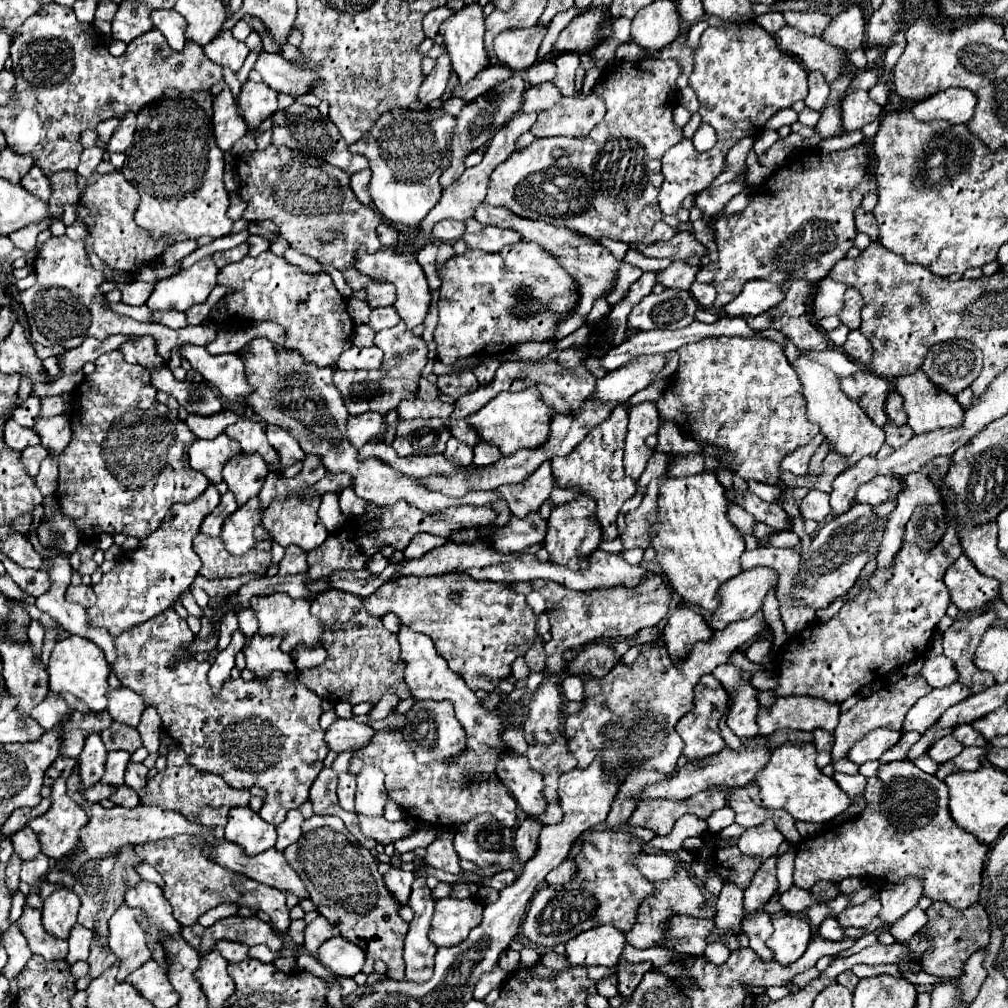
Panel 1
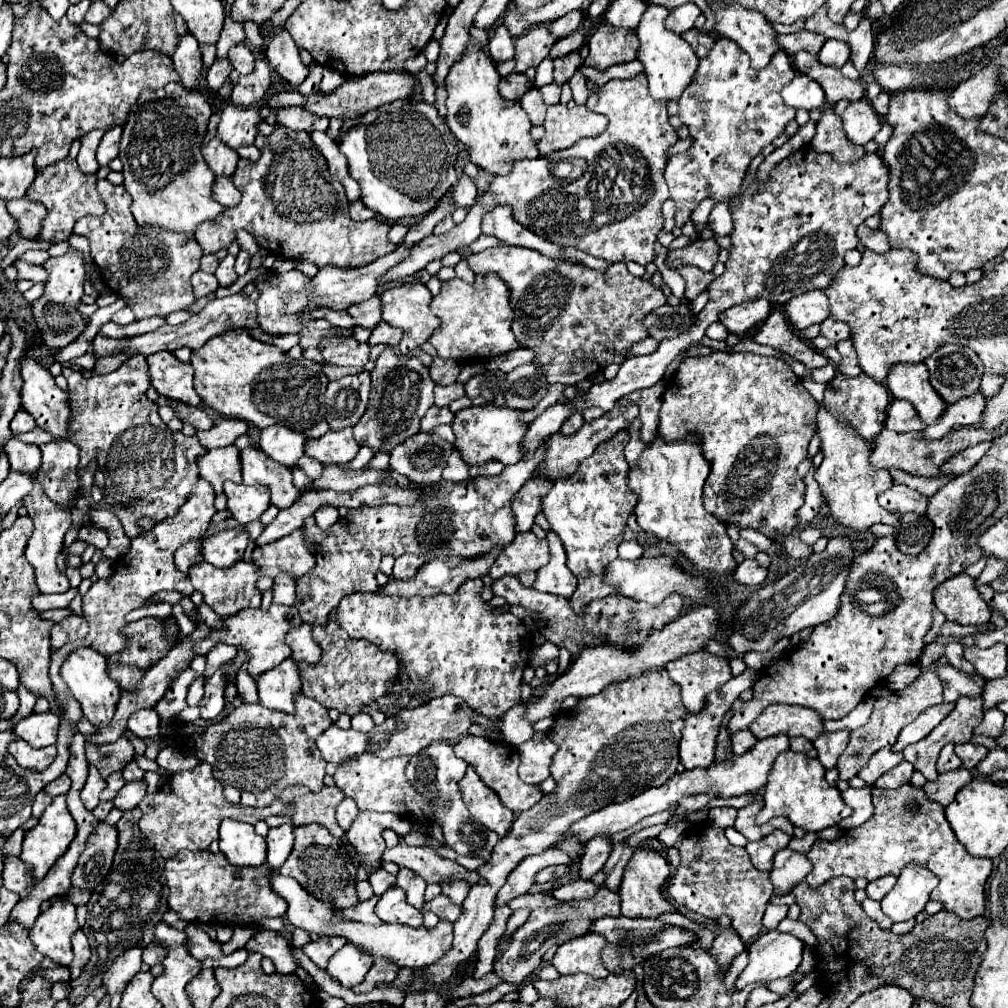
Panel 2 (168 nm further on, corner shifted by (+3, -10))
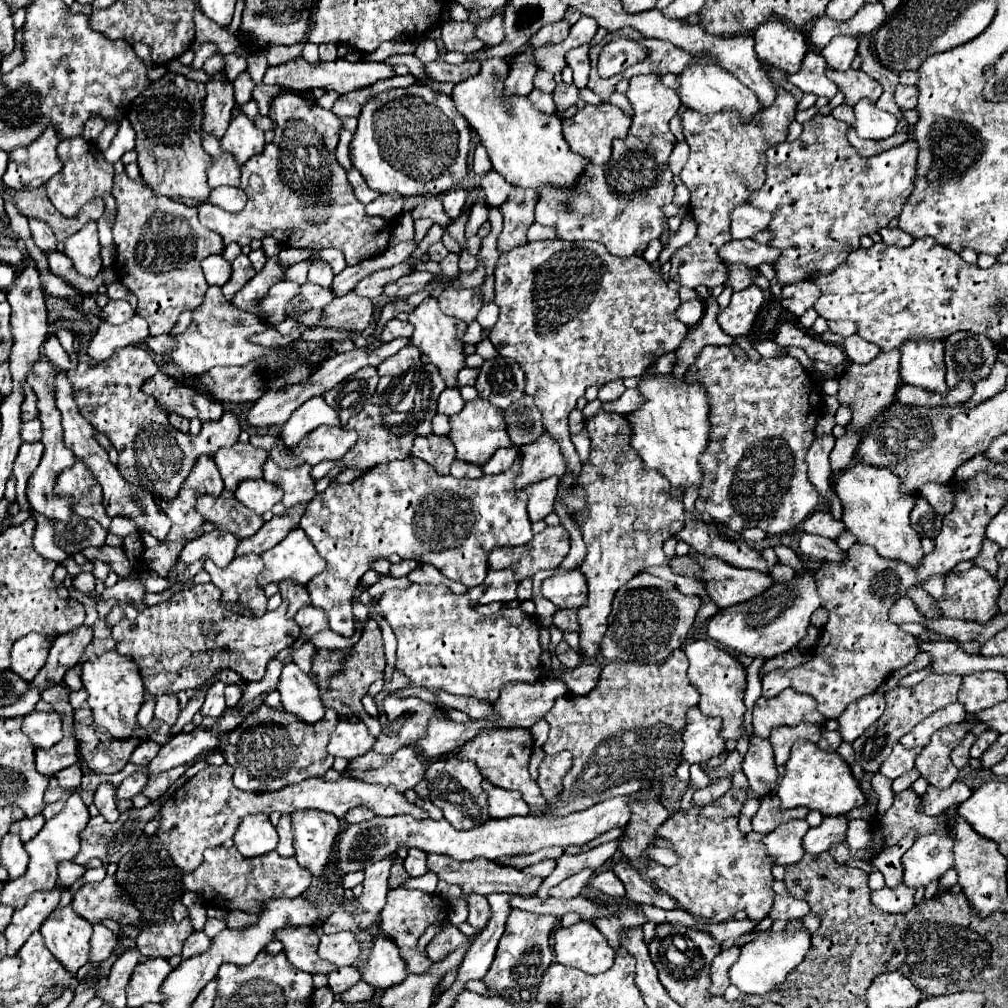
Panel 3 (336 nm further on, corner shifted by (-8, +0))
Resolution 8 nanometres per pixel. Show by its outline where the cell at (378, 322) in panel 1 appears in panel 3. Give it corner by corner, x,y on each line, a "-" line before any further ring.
390,319
386,325
384,325
384,331
380,333
380,341
388,343
396,337
410,337
412,335
412,325
410,323
404,323
404,321
398,321
398,319

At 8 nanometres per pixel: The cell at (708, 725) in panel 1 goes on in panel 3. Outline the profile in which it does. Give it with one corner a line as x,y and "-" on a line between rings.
690,707
686,729
682,733
684,749
682,749
680,761
688,765
704,763
724,753
724,739
718,735
720,727
722,727
720,719
706,717
696,707

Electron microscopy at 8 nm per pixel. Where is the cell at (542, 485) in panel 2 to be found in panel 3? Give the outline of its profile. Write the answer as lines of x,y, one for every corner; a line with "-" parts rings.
558,477
544,479
540,483
532,483
530,487
518,491
518,499
526,501
528,505
528,515
530,521
540,521
548,513
554,511
554,501
556,501
556,489
558,489

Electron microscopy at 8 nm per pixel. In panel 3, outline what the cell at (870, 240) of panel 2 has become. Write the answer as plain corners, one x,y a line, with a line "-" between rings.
884,227
878,231
882,235
882,241
886,245
896,245
896,247
910,247
914,243
914,237
906,235
904,231
900,229
890,229
890,227

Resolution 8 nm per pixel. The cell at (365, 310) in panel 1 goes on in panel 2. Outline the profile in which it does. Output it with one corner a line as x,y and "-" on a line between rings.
321,307
321,309
317,309
317,313
319,313
323,319
327,319
331,325
341,327
341,329
351,329
351,327
355,325
355,321
351,319
351,315
349,315
347,311
335,311
335,309
331,309
331,307

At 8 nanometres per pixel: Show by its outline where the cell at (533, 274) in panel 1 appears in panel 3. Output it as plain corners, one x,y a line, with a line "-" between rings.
446,289
446,291
442,291
442,295
438,297
440,309
446,315
452,315
466,323
472,323
482,307
482,301
474,291
476,289

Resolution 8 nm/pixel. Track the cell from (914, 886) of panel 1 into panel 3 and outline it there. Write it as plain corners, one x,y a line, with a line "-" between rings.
950,807
940,815
940,829
932,831
932,833
924,833
916,839
916,843
912,845
912,849
908,849
902,857
904,863
904,883
918,889
918,887
926,887
932,879
942,877
944,871
948,871
954,863
954,831
952,825
956,821
958,809

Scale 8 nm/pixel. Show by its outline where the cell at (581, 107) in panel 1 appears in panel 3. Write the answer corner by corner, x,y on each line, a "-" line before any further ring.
610,103
586,105
574,117
562,121
564,139
570,143
572,151
578,153
578,155
584,155
586,159
590,159
596,165
604,165
604,163
610,161
612,141
614,139
626,139
628,131
630,131
630,125
632,125
632,119
622,109
618,109
616,105
610,105

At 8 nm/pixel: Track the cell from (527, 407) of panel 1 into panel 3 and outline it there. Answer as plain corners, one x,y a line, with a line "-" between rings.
480,397
468,401
460,413
450,417
448,437
456,447
456,459
472,465
484,465
498,447
512,447
512,441
506,433
506,425
502,419
502,409
496,409
488,399
480,399

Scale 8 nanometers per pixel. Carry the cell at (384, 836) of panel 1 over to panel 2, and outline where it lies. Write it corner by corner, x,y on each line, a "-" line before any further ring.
401,841
393,849
385,849
381,859
393,861
399,867
407,867
407,869
415,871
427,883
441,883
441,881
455,879
455,877
465,879
469,883
479,881
473,871
467,871
461,865
435,855
435,851
431,847
411,847
411,845

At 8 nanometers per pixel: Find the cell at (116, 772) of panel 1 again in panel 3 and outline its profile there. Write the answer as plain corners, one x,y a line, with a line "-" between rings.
134,773
134,775
130,775
130,777
126,777
126,779
122,781
122,785
120,785
118,791
116,791
116,797
118,797
118,799
132,799
132,797
136,797
138,793
144,791
146,783
148,783
148,777
146,777
146,775

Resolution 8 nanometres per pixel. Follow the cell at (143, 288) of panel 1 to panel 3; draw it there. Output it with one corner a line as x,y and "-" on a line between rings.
110,299
108,305
100,313
100,319
110,325
122,325
130,317
134,317
134,309
130,307
128,301
112,301

